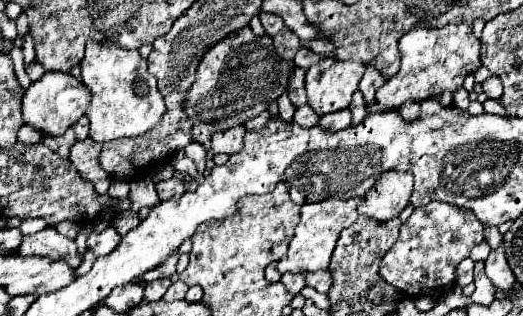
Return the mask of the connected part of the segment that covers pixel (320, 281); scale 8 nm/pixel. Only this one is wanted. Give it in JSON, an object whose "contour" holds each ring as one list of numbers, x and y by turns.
{"contour":[[320,270,320,272,300,272,300,274,304,276,306,286,312,286,312,288,316,288,322,294,326,294,330,284,332,284,332,278,328,276,326,270]]}

